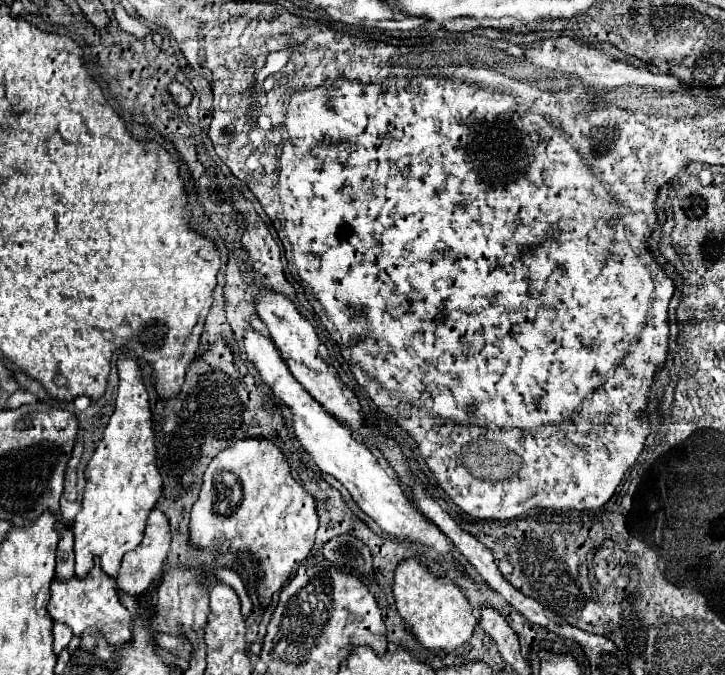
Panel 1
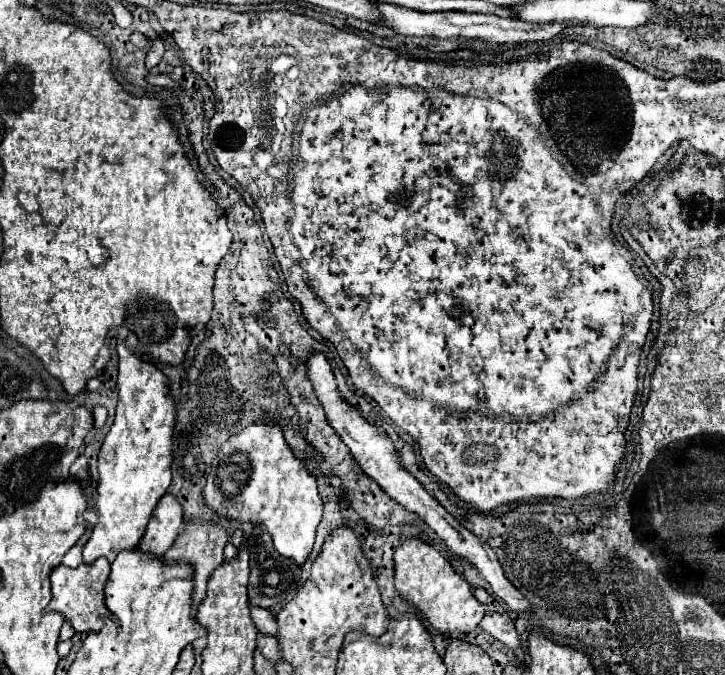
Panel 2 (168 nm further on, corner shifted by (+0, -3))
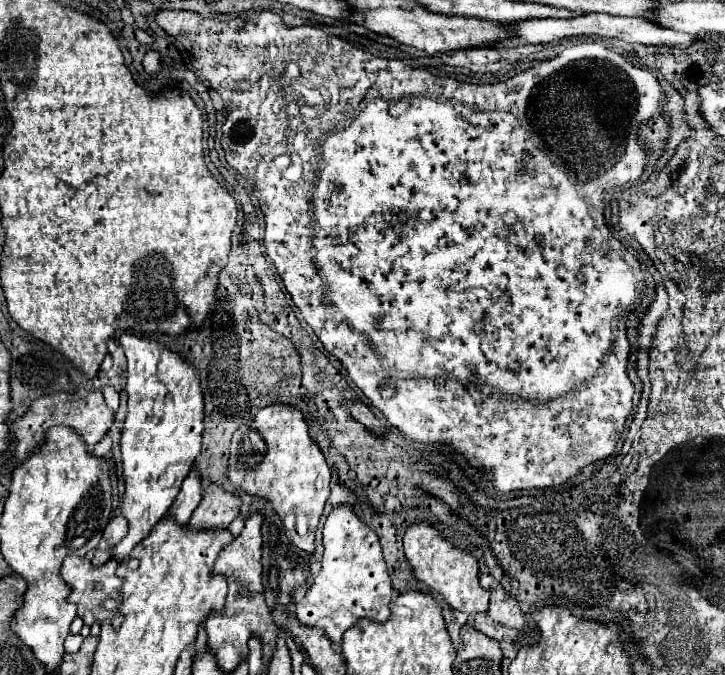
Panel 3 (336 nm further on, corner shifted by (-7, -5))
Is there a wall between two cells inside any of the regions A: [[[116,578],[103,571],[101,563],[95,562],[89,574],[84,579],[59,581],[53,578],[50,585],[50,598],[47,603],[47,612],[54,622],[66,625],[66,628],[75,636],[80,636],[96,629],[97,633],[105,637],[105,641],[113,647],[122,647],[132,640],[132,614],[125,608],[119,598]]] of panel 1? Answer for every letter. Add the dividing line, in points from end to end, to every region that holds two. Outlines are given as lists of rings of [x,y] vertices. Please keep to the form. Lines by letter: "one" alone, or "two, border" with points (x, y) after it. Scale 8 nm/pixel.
A: one

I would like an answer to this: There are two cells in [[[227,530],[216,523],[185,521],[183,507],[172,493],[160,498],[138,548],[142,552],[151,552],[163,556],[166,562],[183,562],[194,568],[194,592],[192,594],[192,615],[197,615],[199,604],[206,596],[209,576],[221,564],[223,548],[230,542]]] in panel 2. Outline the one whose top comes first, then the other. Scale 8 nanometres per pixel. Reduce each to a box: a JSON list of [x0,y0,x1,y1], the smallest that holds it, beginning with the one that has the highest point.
[[138,493,185,556],[163,521,230,615]]

